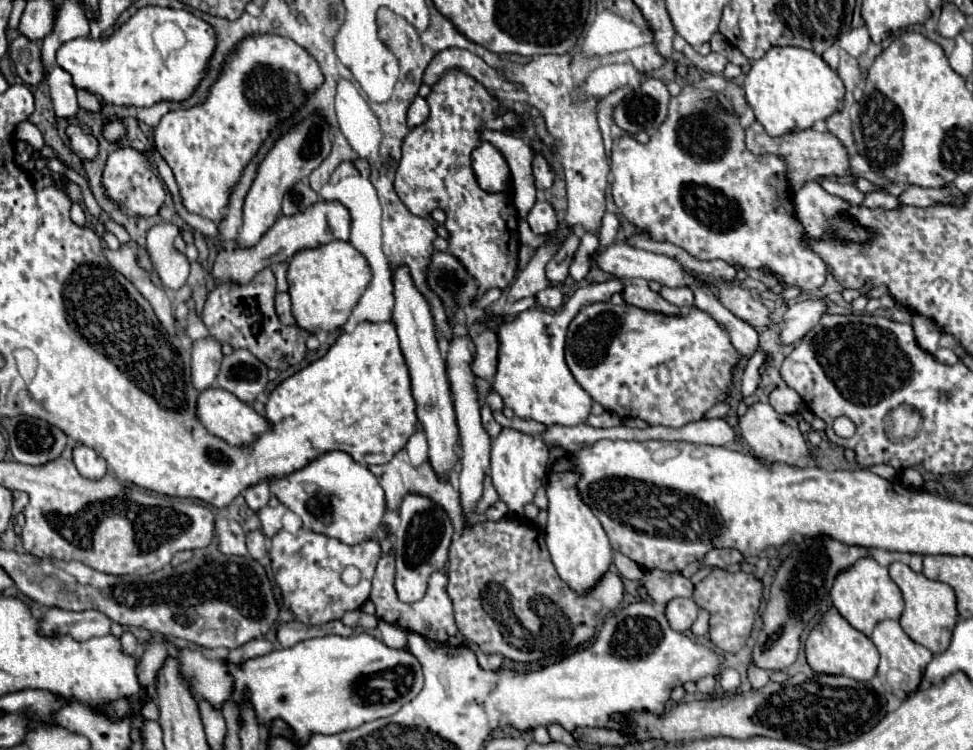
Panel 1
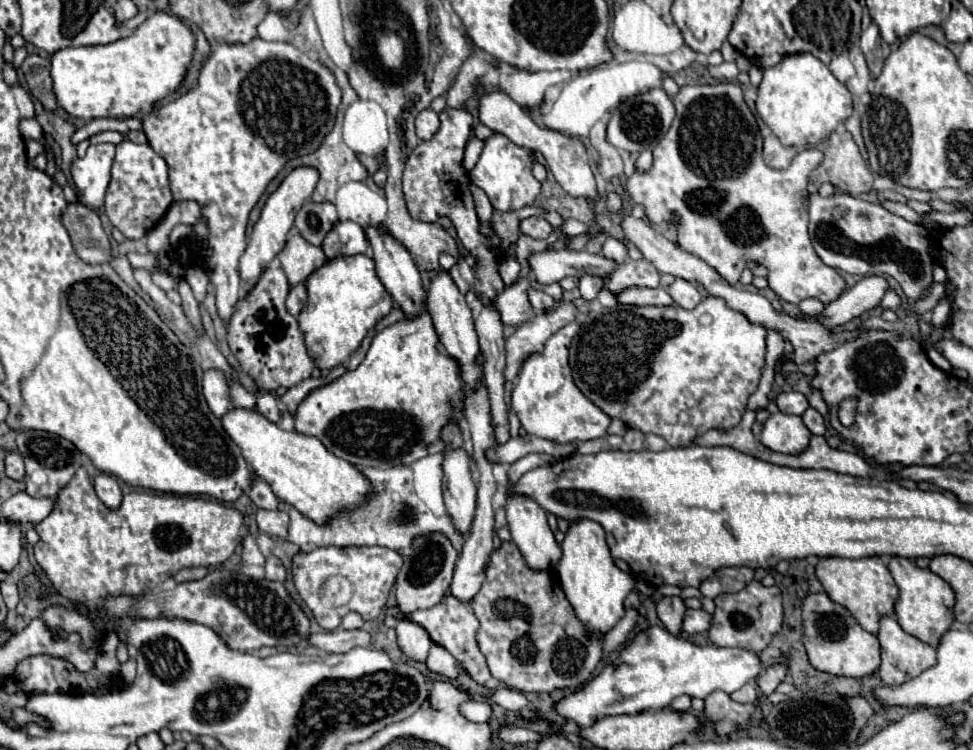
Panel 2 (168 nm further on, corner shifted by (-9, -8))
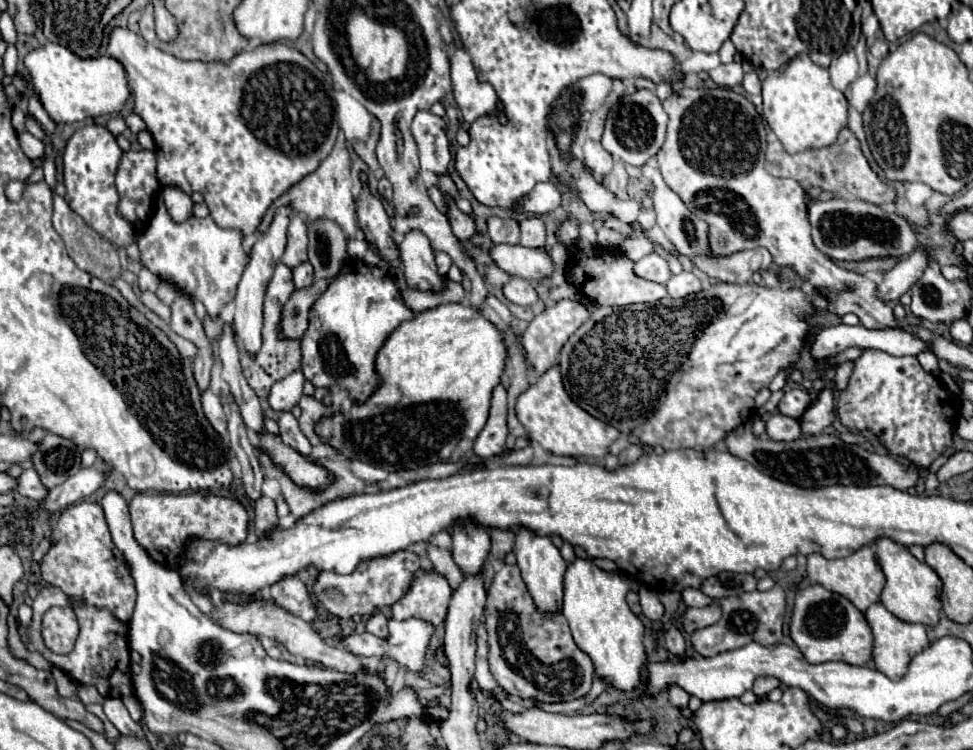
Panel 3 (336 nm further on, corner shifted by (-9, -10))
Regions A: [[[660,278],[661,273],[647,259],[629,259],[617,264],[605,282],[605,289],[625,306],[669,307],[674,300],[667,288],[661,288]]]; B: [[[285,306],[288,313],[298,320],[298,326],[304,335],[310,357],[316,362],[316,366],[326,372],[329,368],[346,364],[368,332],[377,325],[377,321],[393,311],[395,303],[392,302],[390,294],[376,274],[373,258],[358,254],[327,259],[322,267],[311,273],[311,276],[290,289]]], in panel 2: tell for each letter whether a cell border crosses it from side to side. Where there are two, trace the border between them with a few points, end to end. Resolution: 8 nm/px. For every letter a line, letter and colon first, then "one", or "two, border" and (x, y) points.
A: two, border (660, 287), (630, 286), (624, 288), (616, 296)
B: two, border (303, 281), (307, 299), (297, 317)

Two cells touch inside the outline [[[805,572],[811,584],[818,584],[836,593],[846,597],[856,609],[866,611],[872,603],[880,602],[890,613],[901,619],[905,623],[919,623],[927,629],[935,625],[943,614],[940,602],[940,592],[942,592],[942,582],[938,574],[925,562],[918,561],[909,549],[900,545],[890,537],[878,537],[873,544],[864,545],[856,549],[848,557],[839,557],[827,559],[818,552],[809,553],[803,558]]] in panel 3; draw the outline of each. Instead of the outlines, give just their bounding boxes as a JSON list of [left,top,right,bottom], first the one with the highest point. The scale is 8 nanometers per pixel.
[[873,537,943,629],[803,544,886,612]]

